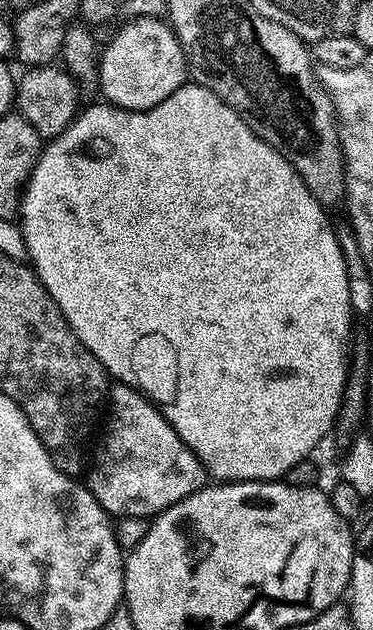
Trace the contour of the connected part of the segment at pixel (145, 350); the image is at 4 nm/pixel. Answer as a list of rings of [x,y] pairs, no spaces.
[[[197,83],[181,85],[172,95],[168,95],[168,99],[164,99],[164,103],[151,109],[119,109],[118,106],[109,103],[101,104],[90,105],[87,109],[85,106],[59,137],[45,142],[42,153],[38,156],[38,161],[34,164],[34,169],[26,181],[26,188],[22,190],[20,202],[20,218],[22,217],[20,228],[26,244],[29,264],[34,274],[41,279],[48,295],[52,295],[52,299],[60,307],[64,319],[70,324],[71,331],[84,343],[84,347],[88,347],[88,351],[92,351],[92,355],[100,359],[107,374],[115,382],[136,386],[138,392],[143,397],[147,397],[162,412],[164,419],[168,419],[176,435],[180,435],[180,439],[184,439],[187,447],[197,455],[211,478],[222,483],[227,481],[277,481],[285,478],[286,472],[296,467],[301,461],[307,460],[312,454],[310,452],[325,439],[326,432],[335,428],[338,408],[342,402],[342,392],[348,376],[346,340],[350,337],[350,317],[352,318],[350,296],[348,295],[348,271],[344,263],[344,255],[340,251],[340,243],[334,234],[335,226],[330,225],[330,217],[326,214],[329,213],[327,206],[321,205],[316,195],[308,191],[304,179],[295,171],[292,163],[284,159],[284,155],[280,155],[271,145],[264,143],[264,139],[257,137],[248,127],[248,123],[240,119],[236,111],[229,109],[215,93],[208,91],[203,85]]]

